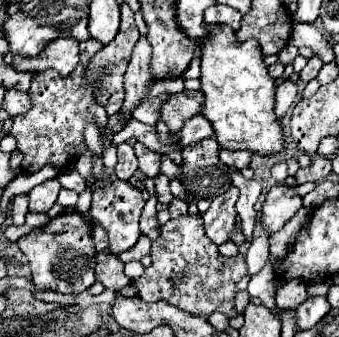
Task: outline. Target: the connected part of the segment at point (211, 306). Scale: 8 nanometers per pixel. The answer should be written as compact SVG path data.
M183 215L171 219L159 229L159 237L151 245L151 267L137 279L133 285L139 291L143 301L167 301L177 305L181 311L207 319L211 313L219 311L227 317L235 317L235 293L237 281L247 275L245 255L223 257L215 243L211 243L203 231L201 215Z

